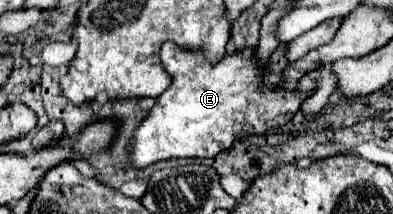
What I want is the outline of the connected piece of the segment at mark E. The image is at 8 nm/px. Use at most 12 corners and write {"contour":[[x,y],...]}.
{"contour":[[166,41],[172,83],[134,131],[130,167],[228,151],[288,123],[306,93],[260,93],[252,49],[210,65]]}

